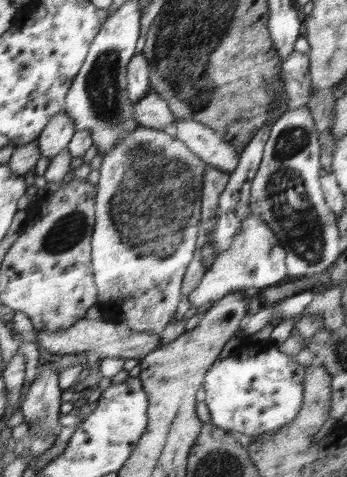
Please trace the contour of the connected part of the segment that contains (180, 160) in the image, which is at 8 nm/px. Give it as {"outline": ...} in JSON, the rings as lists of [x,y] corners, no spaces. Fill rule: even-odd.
{"outline":[[[138,124],[138,128],[134,128],[130,134],[124,136],[115,148],[110,152],[106,152],[103,156],[101,167],[99,168],[99,190],[97,190],[97,198],[95,198],[95,230],[93,230],[91,239],[91,266],[94,276],[94,283],[98,290],[97,304],[99,304],[100,312],[106,320],[111,322],[124,323],[126,328],[133,331],[149,332],[159,336],[161,330],[169,324],[169,320],[173,318],[173,314],[177,314],[177,304],[179,304],[179,288],[181,288],[181,280],[183,274],[187,270],[187,264],[193,258],[195,252],[195,236],[199,230],[199,212],[202,212],[202,196],[203,183],[205,182],[206,166],[209,165],[198,154],[191,152],[190,147],[177,144],[176,138],[172,131],[158,130],[142,126]]]}

